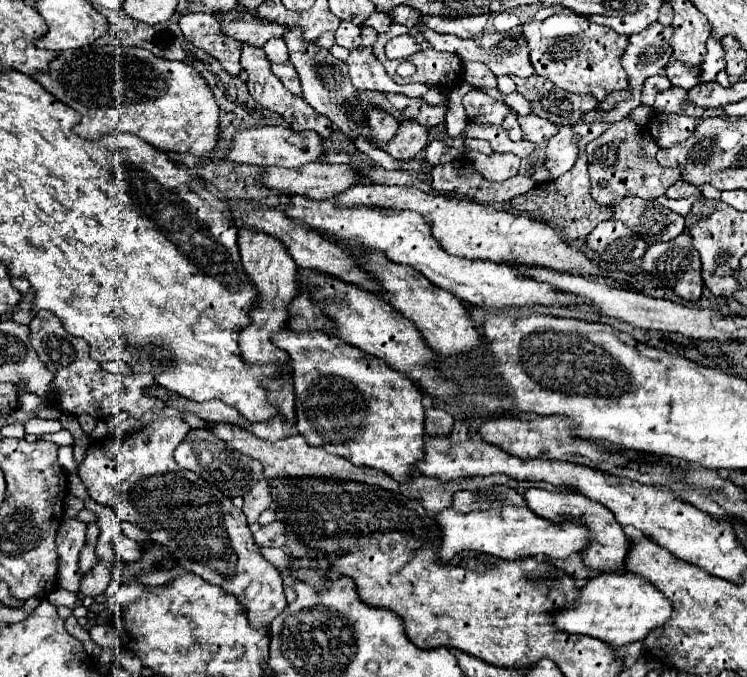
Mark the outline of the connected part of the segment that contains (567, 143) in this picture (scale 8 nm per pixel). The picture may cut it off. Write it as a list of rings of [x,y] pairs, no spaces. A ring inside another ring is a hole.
[[[560,127],[560,133],[548,141],[546,155],[552,179],[558,179],[566,171],[570,171],[580,155],[578,143],[574,139],[574,127]]]

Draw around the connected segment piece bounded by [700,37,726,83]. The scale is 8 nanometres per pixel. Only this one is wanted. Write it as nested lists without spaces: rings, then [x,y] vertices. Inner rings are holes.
[[[710,37],[708,39],[708,55],[706,55],[706,61],[704,61],[704,71],[702,71],[702,81],[708,83],[708,81],[714,81],[718,71],[724,69],[724,47],[722,47],[722,39],[714,39]]]

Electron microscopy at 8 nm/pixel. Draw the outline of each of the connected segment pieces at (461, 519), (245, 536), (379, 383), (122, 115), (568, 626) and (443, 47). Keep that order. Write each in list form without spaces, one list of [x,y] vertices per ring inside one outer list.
[[[450,507],[440,511],[436,515],[436,521],[442,529],[440,559],[444,563],[452,561],[452,557],[458,555],[460,551],[478,551],[502,559],[520,559],[534,555],[564,559],[572,553],[582,551],[586,547],[586,537],[588,537],[588,529],[578,521],[552,523],[524,507],[500,507],[500,509],[472,511],[472,513],[460,513]]]
[[[158,417],[150,425],[132,433],[126,441],[116,441],[110,447],[90,445],[84,463],[78,467],[78,475],[88,489],[88,495],[96,503],[112,507],[120,521],[130,521],[146,529],[150,533],[150,539],[160,545],[166,545],[176,563],[186,571],[192,571],[200,575],[204,581],[232,593],[244,605],[248,621],[254,629],[270,629],[270,623],[288,605],[284,597],[280,571],[260,555],[242,509],[236,509],[222,491],[206,483],[200,475],[184,471],[176,465],[172,453],[178,447],[178,443],[182,443],[188,431],[190,425],[184,423],[180,417]]]
[[[286,327],[272,335],[272,343],[290,355],[292,381],[296,391],[296,429],[306,439],[306,443],[324,447],[328,453],[346,457],[352,463],[380,469],[398,483],[412,481],[412,467],[418,459],[422,459],[424,447],[424,407],[422,393],[408,377],[390,369],[382,359],[352,347],[332,333],[292,331]]]
[[[92,45],[86,49],[62,51],[60,57],[50,65],[50,71],[36,75],[36,81],[58,101],[66,103],[68,107],[76,109],[82,115],[82,123],[74,127],[74,133],[90,141],[98,141],[102,135],[132,133],[162,151],[176,151],[176,153],[190,151],[192,155],[202,157],[212,153],[220,137],[220,119],[218,119],[220,109],[204,77],[186,63],[160,59],[140,47]]]
[[[600,573],[592,577],[580,593],[580,601],[576,601],[574,607],[566,607],[552,615],[554,625],[558,629],[562,627],[566,633],[596,637],[610,643],[612,647],[622,647],[646,639],[652,629],[666,623],[666,619],[672,615],[672,603],[650,581],[634,573]]]
[[[418,25],[418,29],[424,35],[424,39],[432,43],[434,49],[454,53],[462,61],[480,61],[480,63],[488,65],[490,71],[496,77],[502,77],[502,75],[530,77],[530,75],[534,75],[534,67],[530,63],[530,51],[528,51],[526,39],[522,37],[522,33],[518,29],[508,31],[508,33],[486,33],[486,35],[478,37],[478,39],[460,39],[460,37],[454,37],[454,35],[440,35],[440,33],[434,33],[434,31],[426,29],[424,25]]]

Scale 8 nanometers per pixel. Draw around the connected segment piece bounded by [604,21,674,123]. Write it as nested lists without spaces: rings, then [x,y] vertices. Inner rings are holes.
[[[654,21],[646,31],[640,31],[636,35],[630,37],[628,41],[628,47],[622,55],[622,67],[626,69],[626,73],[630,75],[630,91],[632,91],[632,97],[628,101],[622,101],[616,105],[616,109],[612,111],[604,111],[604,119],[616,123],[616,121],[622,121],[634,107],[640,105],[640,91],[642,91],[642,83],[652,77],[652,75],[658,75],[668,63],[670,63],[670,57],[672,57],[672,45],[670,45],[670,39],[674,35],[674,27],[668,25],[664,27],[662,23]]]

